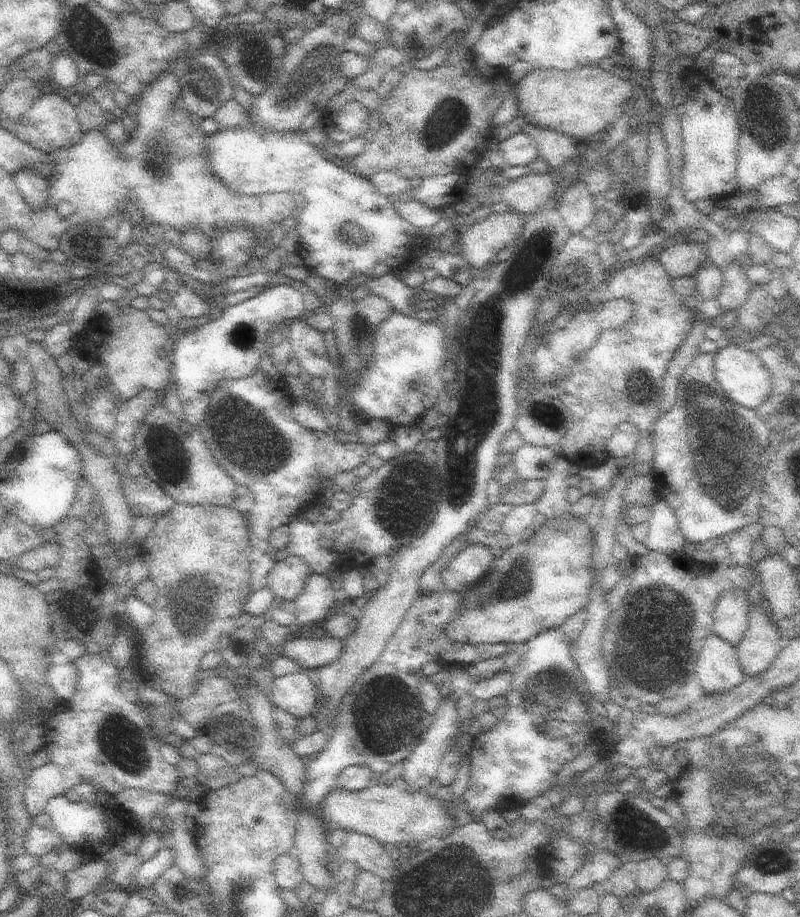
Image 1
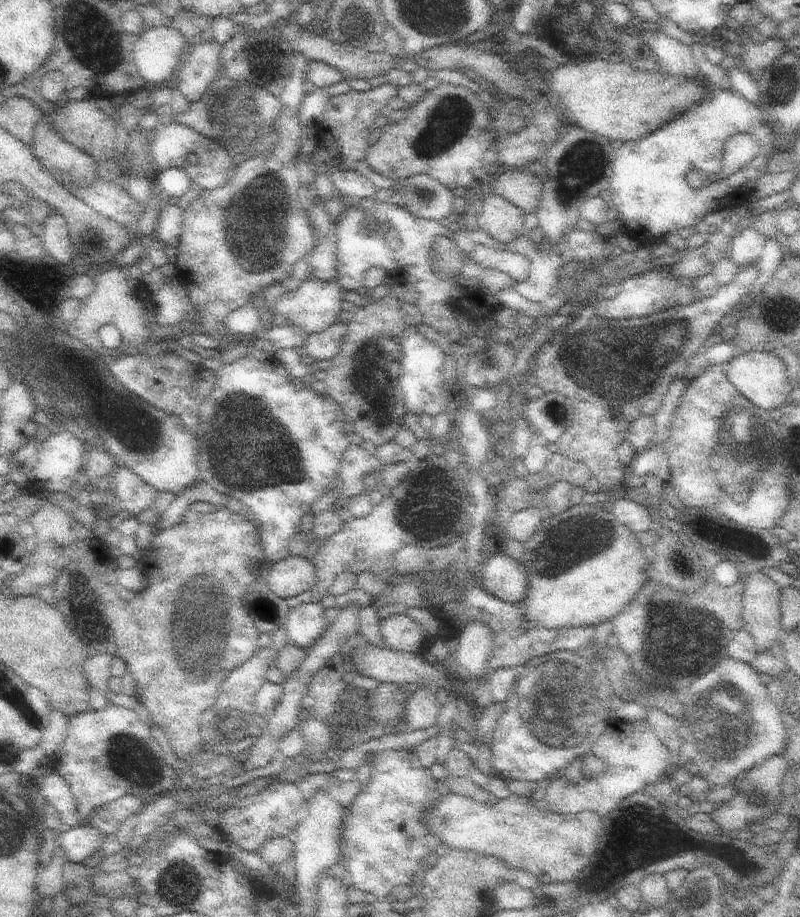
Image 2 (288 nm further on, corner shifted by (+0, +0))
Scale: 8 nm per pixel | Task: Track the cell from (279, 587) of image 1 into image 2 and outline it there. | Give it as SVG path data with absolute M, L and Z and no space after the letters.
M287 556L281 562L269 566L269 576L265 580L273 594L289 600L315 586L315 566L307 558Z

